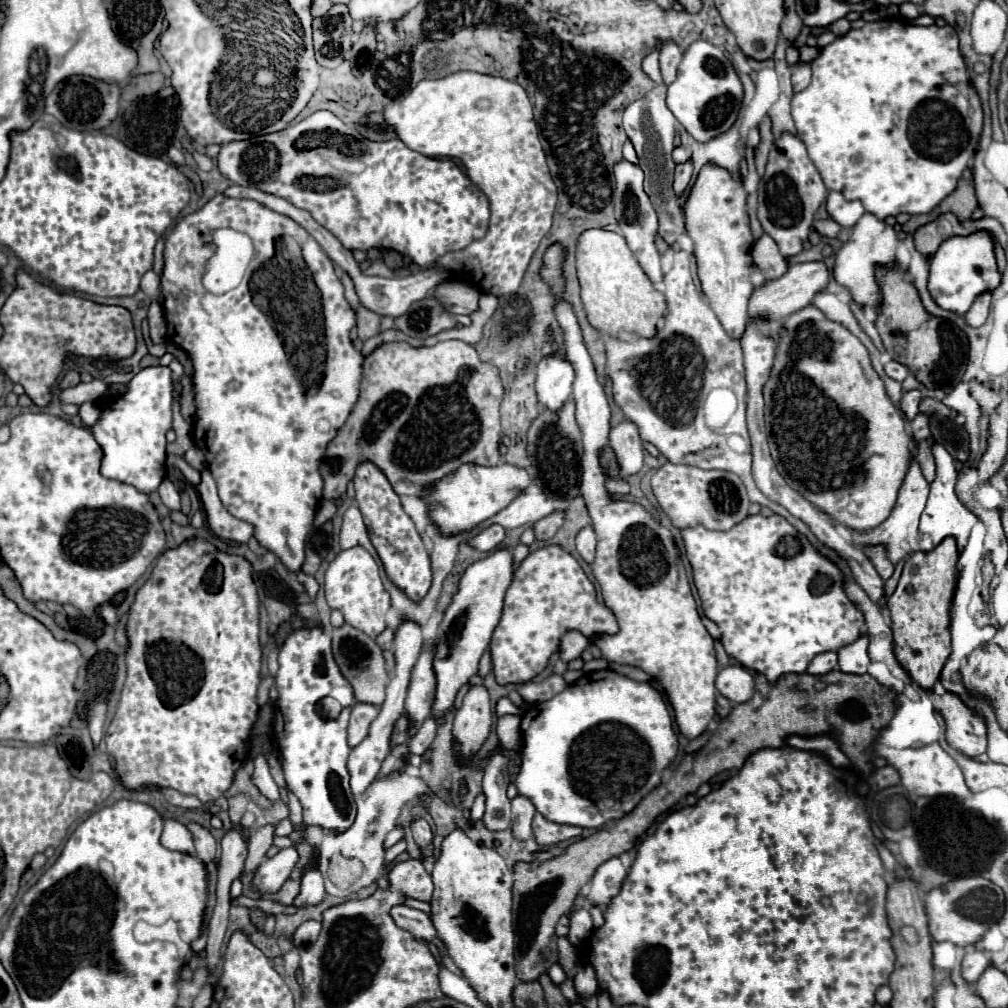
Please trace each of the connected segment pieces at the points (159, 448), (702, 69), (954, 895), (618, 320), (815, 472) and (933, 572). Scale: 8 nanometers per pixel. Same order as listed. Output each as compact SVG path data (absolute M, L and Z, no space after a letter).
M168 367L142 369L128 383L128 391L102 407L102 417L92 425L92 435L104 451L102 475L124 481L142 493L158 489L164 477L166 431L172 427L172 373Z
M694 41L684 53L676 81L668 85L666 103L696 141L708 141L728 131L736 121L742 103L742 83L720 47L708 41Z
M980 875L948 881L926 895L928 927L934 941L950 941L954 945L974 945L984 937L990 925L998 923L1004 915L1004 891L990 879Z
M604 229L584 231L578 239L576 269L582 287L582 303L594 329L608 333L610 337L618 337L620 331L648 339L656 335L656 321L664 317L666 309L664 293L648 281L648 275L640 269L622 235Z
M814 305L792 313L784 321L778 337L776 361L764 387L766 431L778 473L790 487L848 529L866 531L878 527L894 509L898 489L912 459L912 439L904 415L890 401L862 341L844 325L828 321Z
M946 537L932 551L916 551L908 557L894 595L888 597L888 607L892 613L896 657L904 665L904 669L910 673L912 681L918 683L922 689L934 687L934 683L940 679L940 671L950 655L950 607L952 607L952 597L954 597L956 577L958 577L956 563L958 563L958 547L956 547L954 537Z

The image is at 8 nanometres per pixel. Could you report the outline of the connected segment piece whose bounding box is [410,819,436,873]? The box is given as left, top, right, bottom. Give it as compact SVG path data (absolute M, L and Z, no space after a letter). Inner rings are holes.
M418 819L412 823L412 835L414 841L418 843L420 851L422 851L422 863L428 869L428 873L432 871L432 865L436 863L436 855L434 855L434 835L430 831L430 825L424 819Z

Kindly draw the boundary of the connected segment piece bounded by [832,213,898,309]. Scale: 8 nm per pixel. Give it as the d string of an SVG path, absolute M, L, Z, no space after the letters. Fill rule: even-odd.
M864 213L860 221L852 227L850 241L844 243L844 247L836 253L836 265L834 265L834 279L848 287L852 293L852 299L860 305L870 305L878 309L880 303L880 289L874 279L874 271L878 265L894 265L896 263L896 245L898 237L894 227L886 225L872 213Z

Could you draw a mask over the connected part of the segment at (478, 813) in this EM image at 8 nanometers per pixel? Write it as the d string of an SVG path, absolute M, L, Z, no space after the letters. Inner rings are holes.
M480 793L476 797L470 809L470 821L472 824L482 819L484 814L484 802L485 802L485 796L483 793Z

